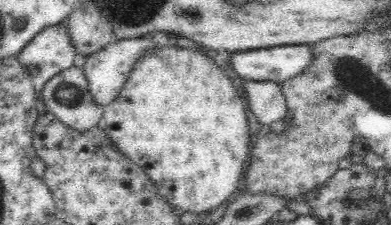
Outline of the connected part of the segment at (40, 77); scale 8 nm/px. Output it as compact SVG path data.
M64 22L50 25L40 33L36 33L21 49L19 62L32 80L39 114L45 113L40 100L43 85L50 77L74 66L76 54L75 45Z

